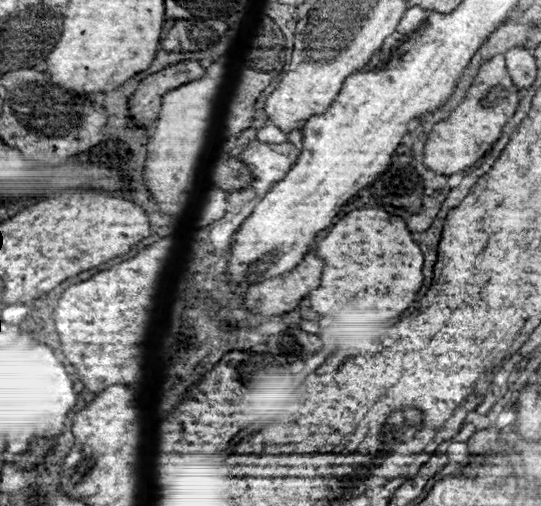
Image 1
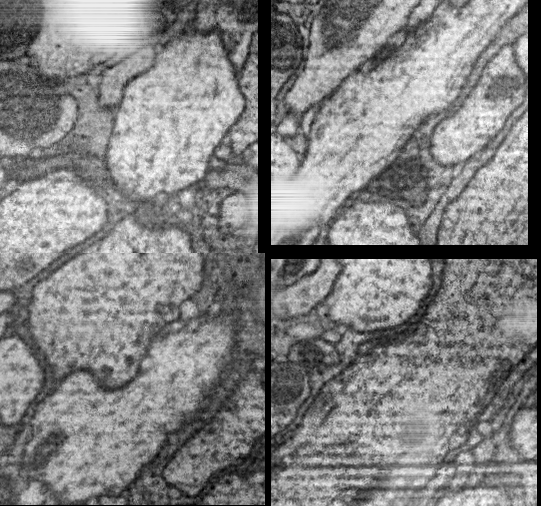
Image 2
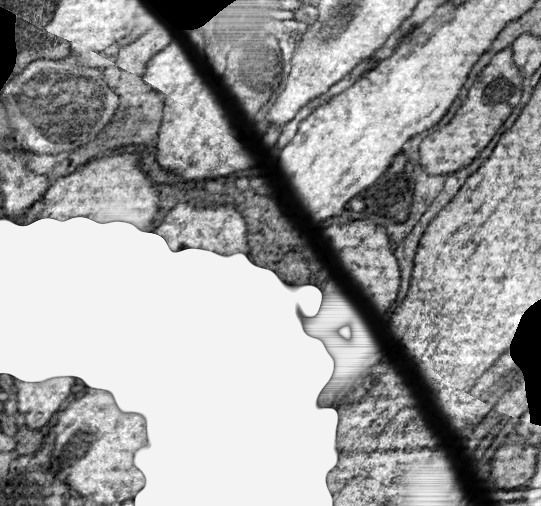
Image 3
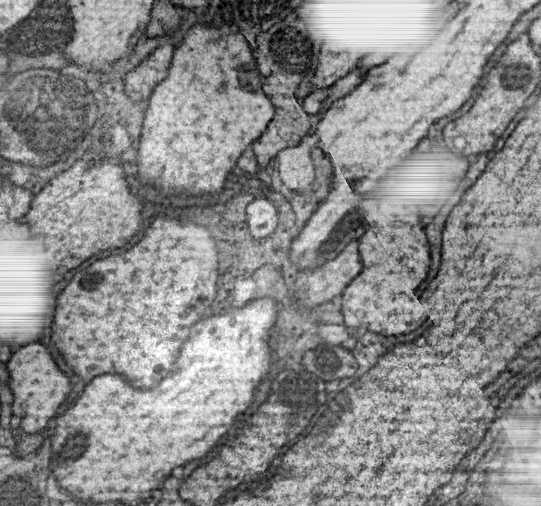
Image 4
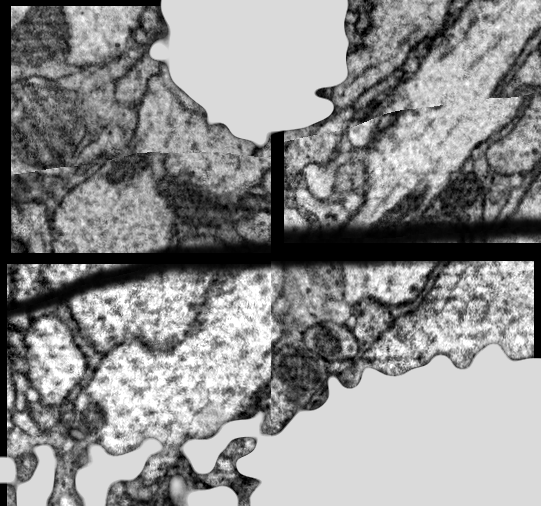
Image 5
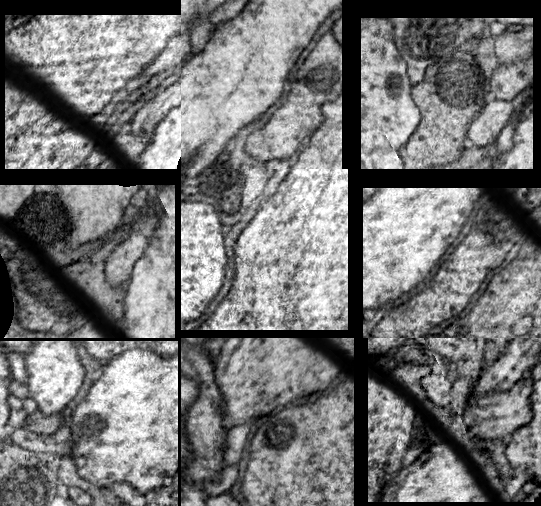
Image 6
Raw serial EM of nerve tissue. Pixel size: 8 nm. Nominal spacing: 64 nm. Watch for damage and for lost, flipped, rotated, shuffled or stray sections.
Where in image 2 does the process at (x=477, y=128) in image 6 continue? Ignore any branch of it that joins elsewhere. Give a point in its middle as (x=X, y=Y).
(x=290, y=126)

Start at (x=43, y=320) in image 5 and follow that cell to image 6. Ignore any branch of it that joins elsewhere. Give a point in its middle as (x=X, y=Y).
(x=56, y=373)

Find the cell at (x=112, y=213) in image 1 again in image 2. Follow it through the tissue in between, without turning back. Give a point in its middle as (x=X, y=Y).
(x=48, y=215)

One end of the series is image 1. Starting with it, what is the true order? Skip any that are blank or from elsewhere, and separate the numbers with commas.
1, 2, 3, 4, 5, 6

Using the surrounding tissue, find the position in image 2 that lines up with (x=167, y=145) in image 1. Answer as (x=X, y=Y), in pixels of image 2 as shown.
(x=123, y=137)

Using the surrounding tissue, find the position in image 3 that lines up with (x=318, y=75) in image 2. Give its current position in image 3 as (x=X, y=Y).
(x=295, y=94)

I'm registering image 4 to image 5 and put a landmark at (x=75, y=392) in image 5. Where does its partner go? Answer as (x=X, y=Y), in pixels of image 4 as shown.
(x=63, y=414)

